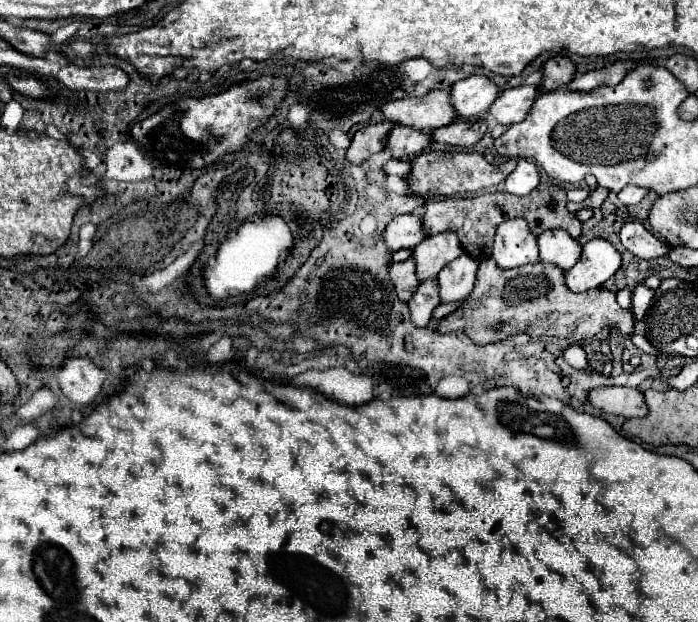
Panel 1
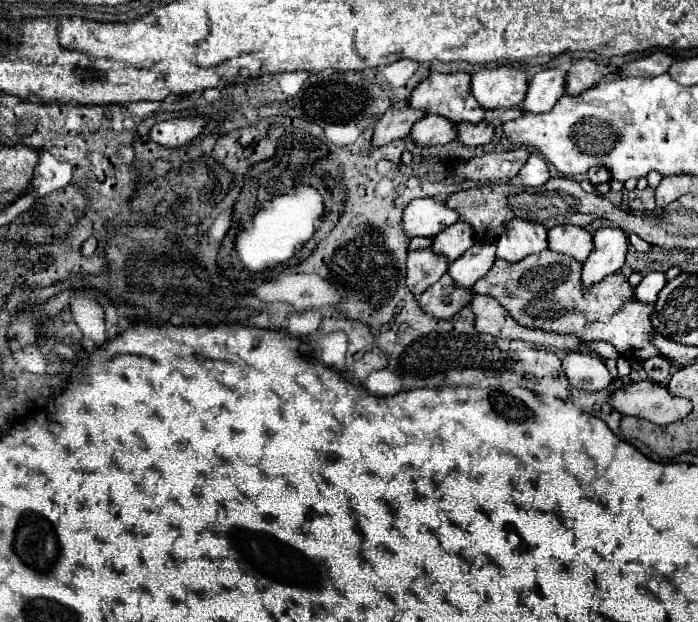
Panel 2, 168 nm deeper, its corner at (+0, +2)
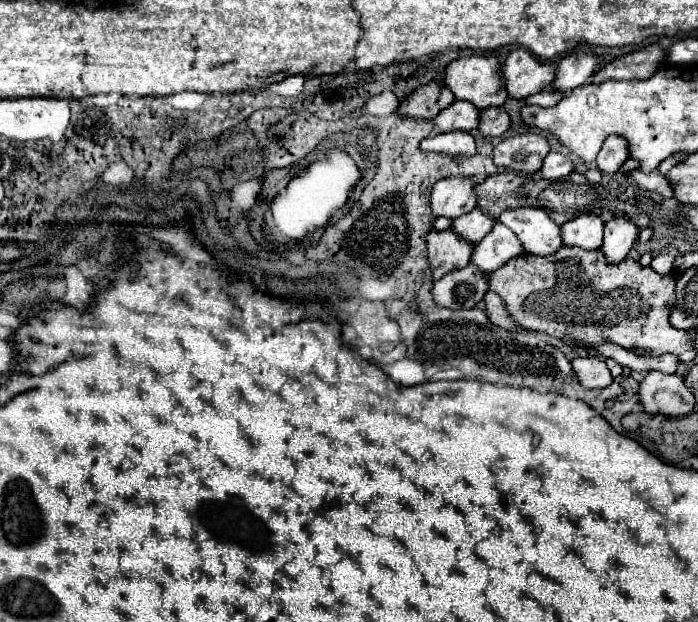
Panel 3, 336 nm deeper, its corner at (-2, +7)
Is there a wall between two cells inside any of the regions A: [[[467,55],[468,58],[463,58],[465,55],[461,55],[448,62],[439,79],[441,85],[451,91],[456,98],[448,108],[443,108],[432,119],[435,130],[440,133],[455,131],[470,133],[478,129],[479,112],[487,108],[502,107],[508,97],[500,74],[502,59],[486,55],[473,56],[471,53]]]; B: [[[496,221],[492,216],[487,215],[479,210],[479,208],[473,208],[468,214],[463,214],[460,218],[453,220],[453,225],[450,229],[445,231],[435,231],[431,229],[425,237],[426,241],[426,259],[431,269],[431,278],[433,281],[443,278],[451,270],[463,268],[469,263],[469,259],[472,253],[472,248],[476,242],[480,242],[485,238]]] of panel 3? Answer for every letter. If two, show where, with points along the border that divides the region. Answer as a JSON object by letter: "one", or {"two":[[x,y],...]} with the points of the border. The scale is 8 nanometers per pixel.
{"A":{"two":[[455,99],[470,101],[480,110]]},"B":{"two":[[449,229],[461,237],[473,244]]}}

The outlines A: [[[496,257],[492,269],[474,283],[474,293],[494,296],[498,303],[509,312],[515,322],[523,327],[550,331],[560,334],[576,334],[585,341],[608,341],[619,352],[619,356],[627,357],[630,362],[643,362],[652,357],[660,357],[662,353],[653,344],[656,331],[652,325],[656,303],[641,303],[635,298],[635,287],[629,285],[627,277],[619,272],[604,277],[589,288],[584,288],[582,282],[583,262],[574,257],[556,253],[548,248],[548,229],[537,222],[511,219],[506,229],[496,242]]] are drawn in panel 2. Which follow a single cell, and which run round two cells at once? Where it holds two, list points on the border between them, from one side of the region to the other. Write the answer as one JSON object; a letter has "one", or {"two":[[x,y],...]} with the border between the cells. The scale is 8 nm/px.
{"A":{"two":[[547,248],[541,252],[531,253],[521,260],[514,262],[498,258]]}}

